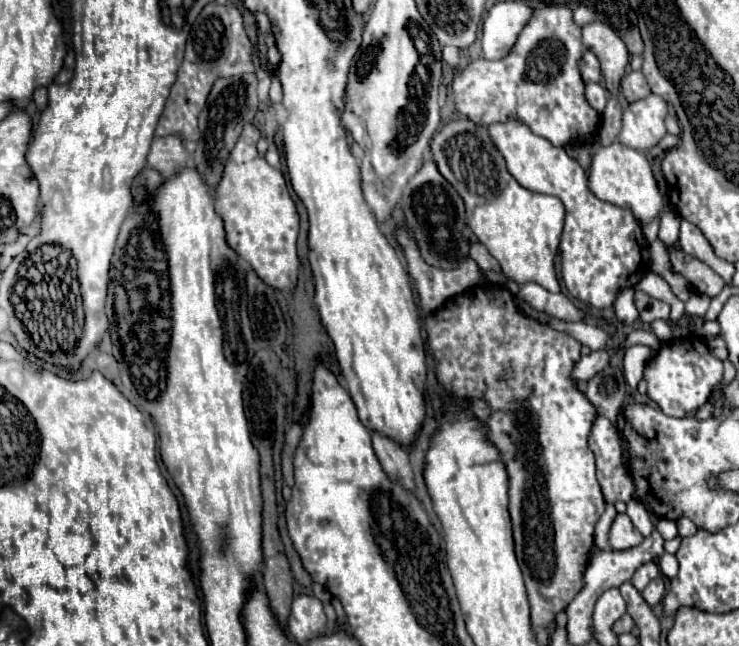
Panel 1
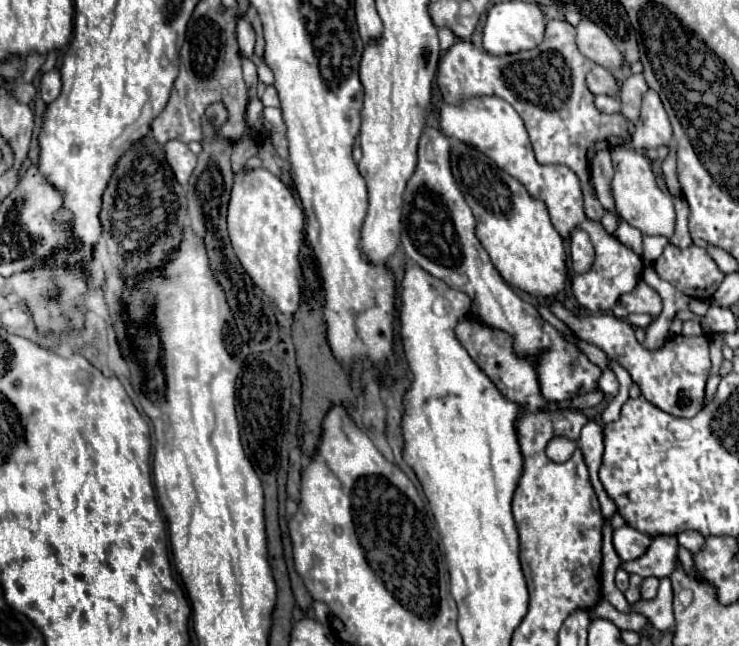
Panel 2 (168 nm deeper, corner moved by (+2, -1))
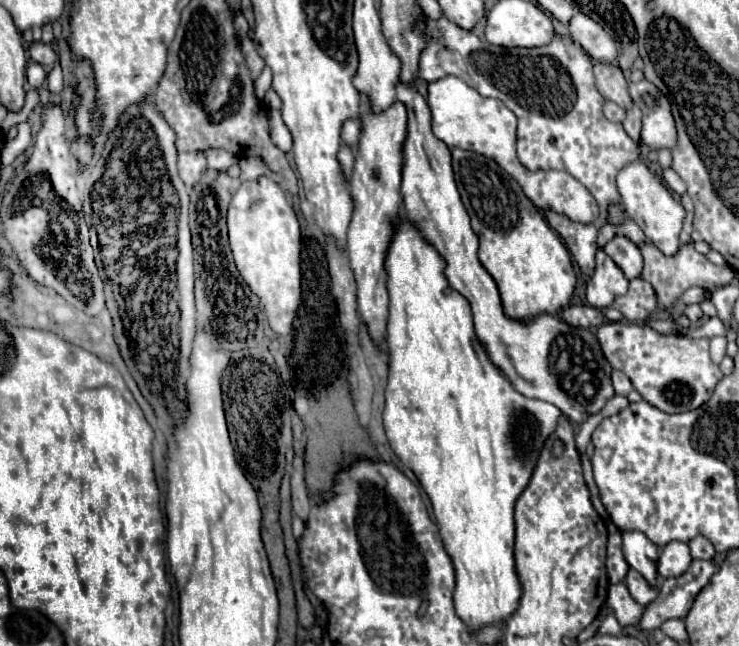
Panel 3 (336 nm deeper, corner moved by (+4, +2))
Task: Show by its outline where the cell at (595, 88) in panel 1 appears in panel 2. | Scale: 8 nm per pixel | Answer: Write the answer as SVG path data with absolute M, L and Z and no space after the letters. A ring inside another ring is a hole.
M595 96L595 106L597 106L597 110L601 110L605 114L621 112L621 102L619 102L619 98L613 98L613 96Z

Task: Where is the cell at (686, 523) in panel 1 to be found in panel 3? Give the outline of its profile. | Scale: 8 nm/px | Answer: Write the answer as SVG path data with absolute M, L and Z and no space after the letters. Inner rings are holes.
M697 535L697 537L693 537L689 543L689 549L691 549L691 555L695 557L695 559L713 559L715 557L715 547L711 545L711 541L709 539L705 539L703 535Z

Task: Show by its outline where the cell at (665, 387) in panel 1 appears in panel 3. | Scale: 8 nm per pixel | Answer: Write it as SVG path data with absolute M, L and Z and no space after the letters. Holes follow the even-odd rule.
M603 323L595 337L611 363L623 371L635 391L653 407L665 413L683 413L709 401L715 385L723 377L709 357L709 339L691 339L683 335L659 335L637 323Z

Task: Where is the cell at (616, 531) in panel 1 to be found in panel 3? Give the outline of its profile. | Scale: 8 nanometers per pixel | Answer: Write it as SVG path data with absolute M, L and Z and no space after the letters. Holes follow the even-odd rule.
M621 531L625 561L639 571L651 585L657 583L655 557L659 557L657 547L641 531Z

